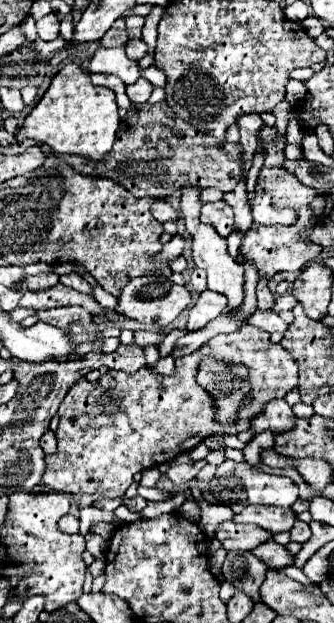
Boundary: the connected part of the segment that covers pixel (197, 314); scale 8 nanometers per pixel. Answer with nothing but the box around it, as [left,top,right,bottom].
[188,290,228,330]

